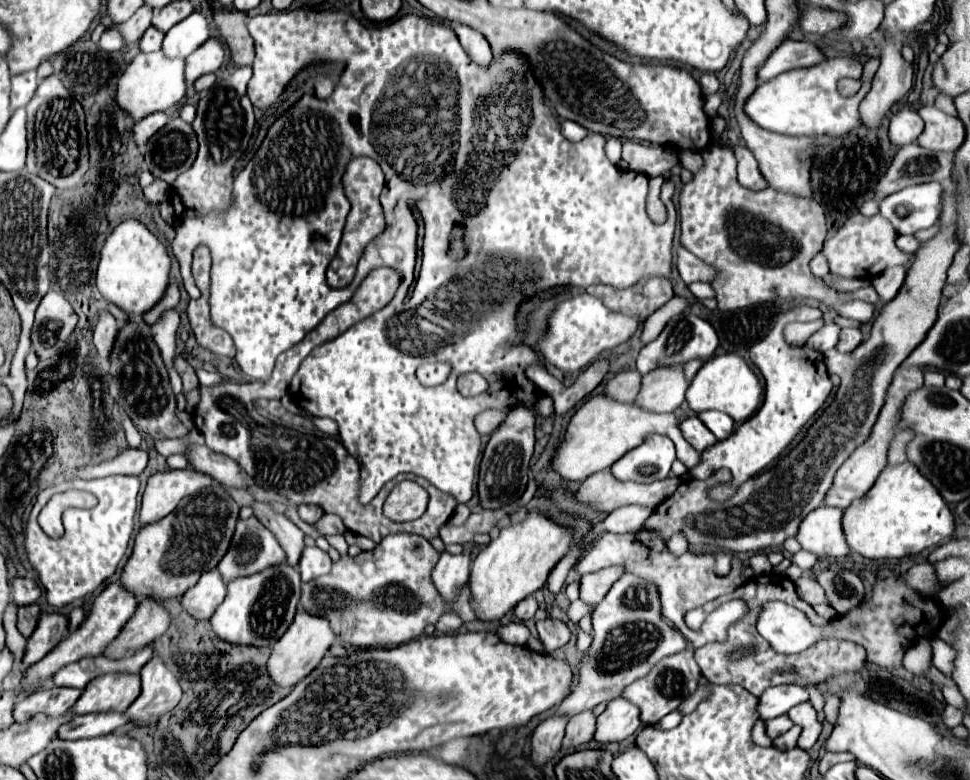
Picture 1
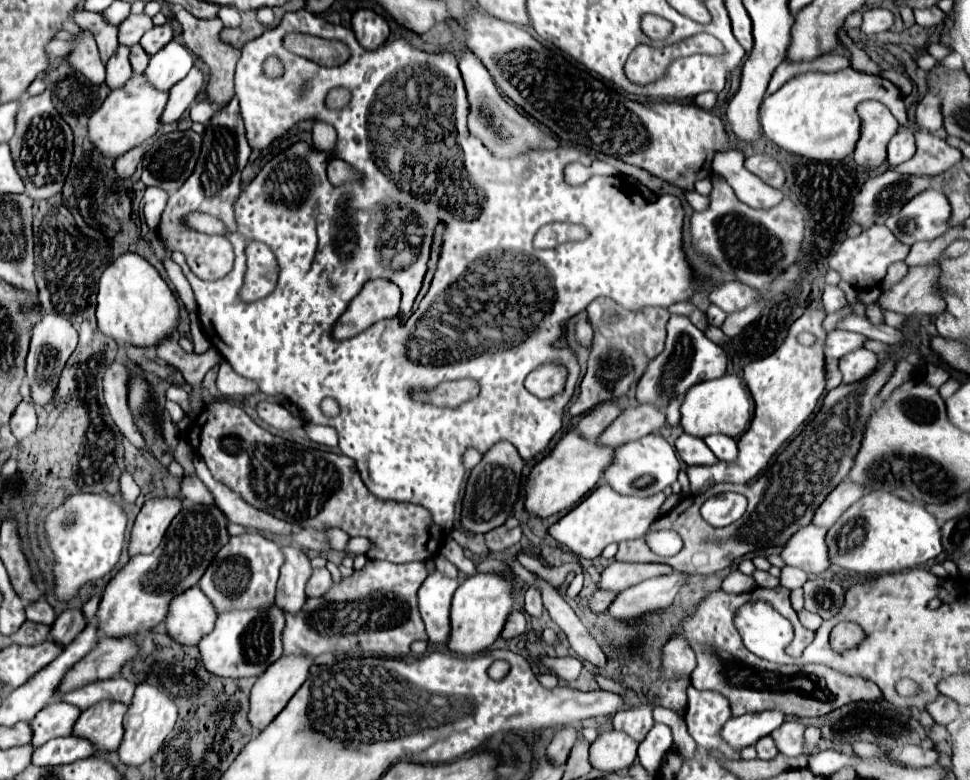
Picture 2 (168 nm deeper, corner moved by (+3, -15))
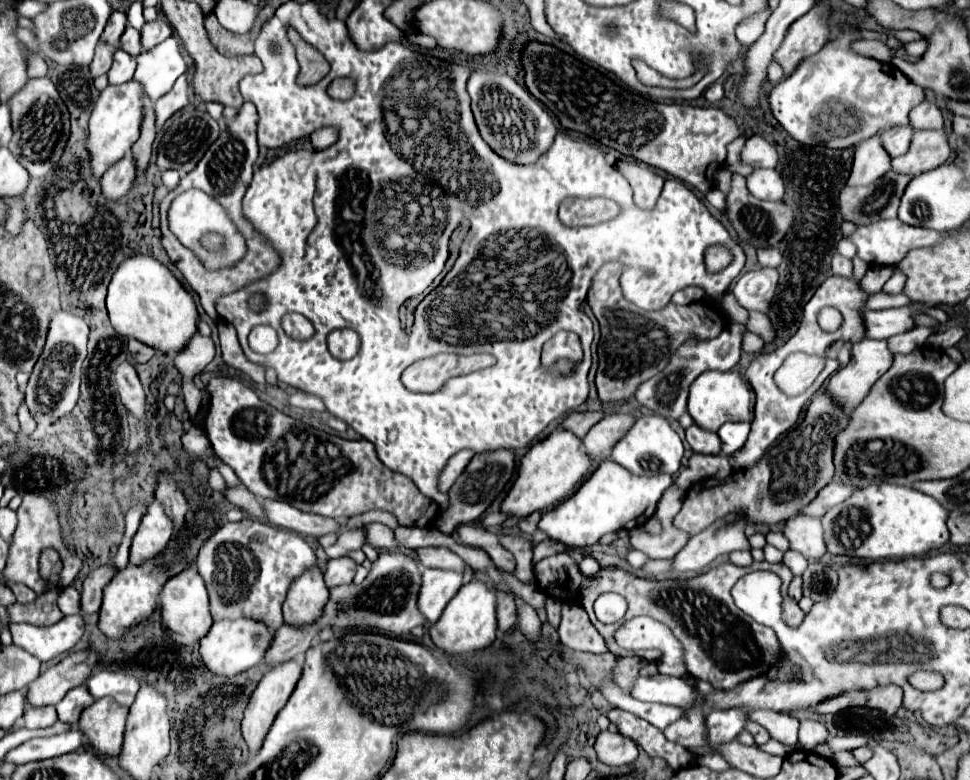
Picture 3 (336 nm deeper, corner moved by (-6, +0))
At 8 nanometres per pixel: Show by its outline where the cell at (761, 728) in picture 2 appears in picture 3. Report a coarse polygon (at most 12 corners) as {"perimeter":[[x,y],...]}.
{"perimeter":[[749,708],[711,710],[711,740],[735,740],[749,722]]}

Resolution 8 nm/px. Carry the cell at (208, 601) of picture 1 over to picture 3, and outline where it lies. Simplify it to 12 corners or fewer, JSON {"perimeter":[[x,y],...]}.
{"perimeter":[[195,566],[163,586],[163,626],[177,644],[209,632],[203,578]]}

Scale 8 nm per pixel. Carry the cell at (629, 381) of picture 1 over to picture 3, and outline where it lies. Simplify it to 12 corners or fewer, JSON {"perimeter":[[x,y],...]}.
{"perimeter":[[603,410],[571,412],[561,428],[585,436],[601,418]]}

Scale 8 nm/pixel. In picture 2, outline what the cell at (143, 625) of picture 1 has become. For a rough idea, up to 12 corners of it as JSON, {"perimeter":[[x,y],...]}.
{"perimeter":[[100,635],[54,697],[94,679],[110,679],[138,653],[134,637]]}

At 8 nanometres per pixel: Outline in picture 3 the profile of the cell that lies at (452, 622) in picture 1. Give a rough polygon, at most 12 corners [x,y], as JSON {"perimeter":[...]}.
{"perimeter":[[425,570],[419,610],[435,624],[463,586],[455,570]]}

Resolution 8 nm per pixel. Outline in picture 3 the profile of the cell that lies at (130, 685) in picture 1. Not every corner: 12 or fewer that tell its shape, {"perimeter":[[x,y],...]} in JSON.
{"perimeter":[[113,698],[91,704],[81,720],[103,754],[121,752],[129,708]]}

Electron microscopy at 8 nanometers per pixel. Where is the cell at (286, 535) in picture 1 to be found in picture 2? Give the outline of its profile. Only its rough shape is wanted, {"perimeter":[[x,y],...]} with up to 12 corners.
{"perimeter":[[282,547],[276,603],[298,613],[306,603],[310,561],[300,547]]}

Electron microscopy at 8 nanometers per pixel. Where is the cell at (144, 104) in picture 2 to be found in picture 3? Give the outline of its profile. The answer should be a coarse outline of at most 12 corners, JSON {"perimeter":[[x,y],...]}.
{"perimeter":[[137,80],[107,86],[89,118],[95,176],[129,154],[145,116]]}

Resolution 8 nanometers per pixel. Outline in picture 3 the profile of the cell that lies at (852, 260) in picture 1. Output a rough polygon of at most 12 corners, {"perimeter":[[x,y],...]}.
{"perimeter":[[899,218],[857,226],[857,256],[871,266],[897,266],[917,246],[945,232]]}

